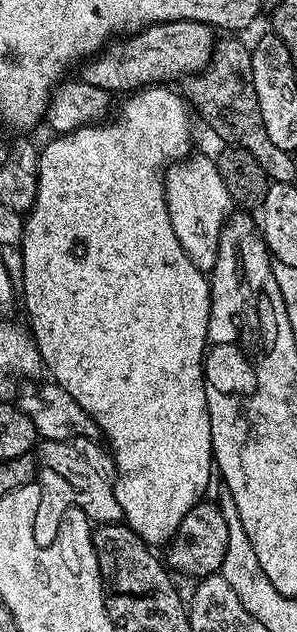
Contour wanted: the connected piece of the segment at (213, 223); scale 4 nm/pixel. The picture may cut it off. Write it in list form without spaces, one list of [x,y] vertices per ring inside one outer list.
[[[190,154],[184,160],[170,164],[164,178],[165,201],[171,218],[171,230],[175,230],[175,238],[179,238],[179,246],[183,246],[187,258],[195,262],[199,271],[212,273],[221,227],[231,215],[229,191],[219,174],[216,159],[212,155]]]

